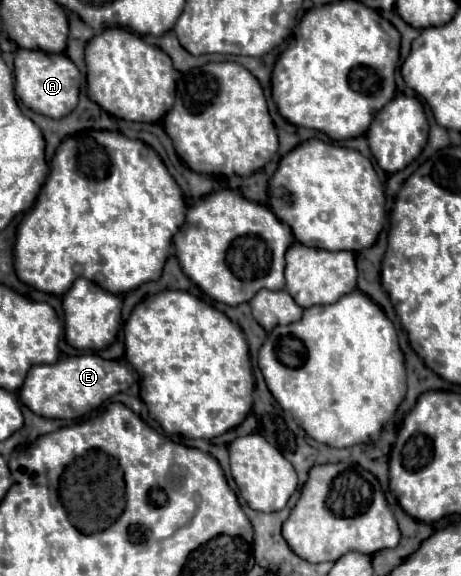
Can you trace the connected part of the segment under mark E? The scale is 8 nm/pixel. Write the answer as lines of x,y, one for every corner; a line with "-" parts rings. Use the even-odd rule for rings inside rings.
97,354
63,356
55,364
35,364
27,372
21,386
19,400
39,416
45,418
79,418
117,392
125,392
135,380
133,370
121,360
105,360

